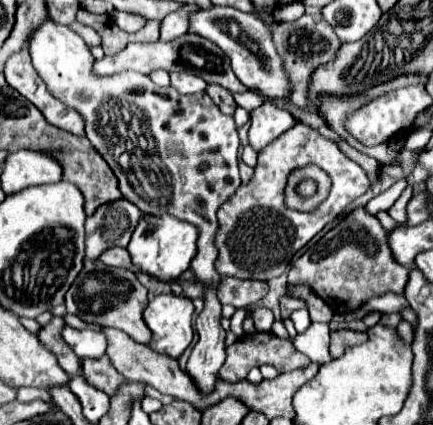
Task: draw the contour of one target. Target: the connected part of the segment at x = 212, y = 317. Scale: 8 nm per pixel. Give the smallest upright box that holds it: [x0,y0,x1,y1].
[28,20,240,392]

